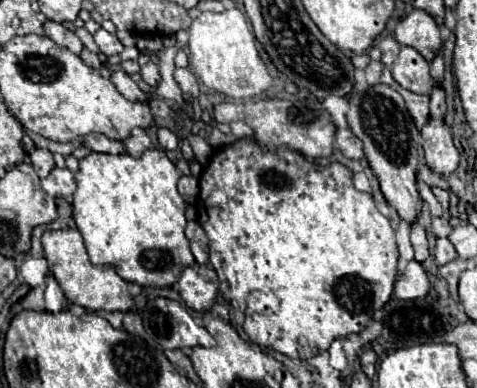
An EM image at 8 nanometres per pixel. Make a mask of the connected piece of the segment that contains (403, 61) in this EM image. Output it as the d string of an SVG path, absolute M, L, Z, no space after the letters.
M402 46L392 64L392 76L400 86L416 94L430 94L434 86L430 78L430 64L410 46Z

